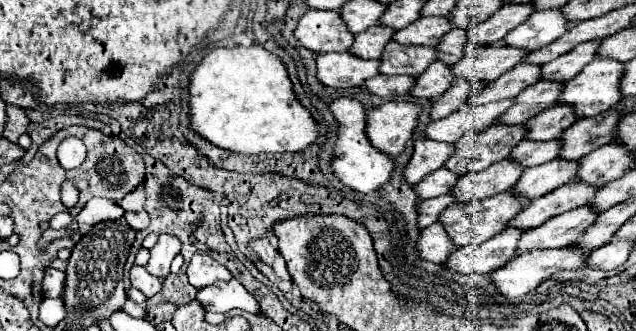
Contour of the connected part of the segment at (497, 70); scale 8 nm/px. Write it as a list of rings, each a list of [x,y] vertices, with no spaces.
[[[491,45],[479,49],[467,49],[463,61],[453,65],[455,77],[465,77],[473,83],[495,81],[503,73],[511,71],[517,63],[521,63],[529,51],[507,47],[507,45]]]

